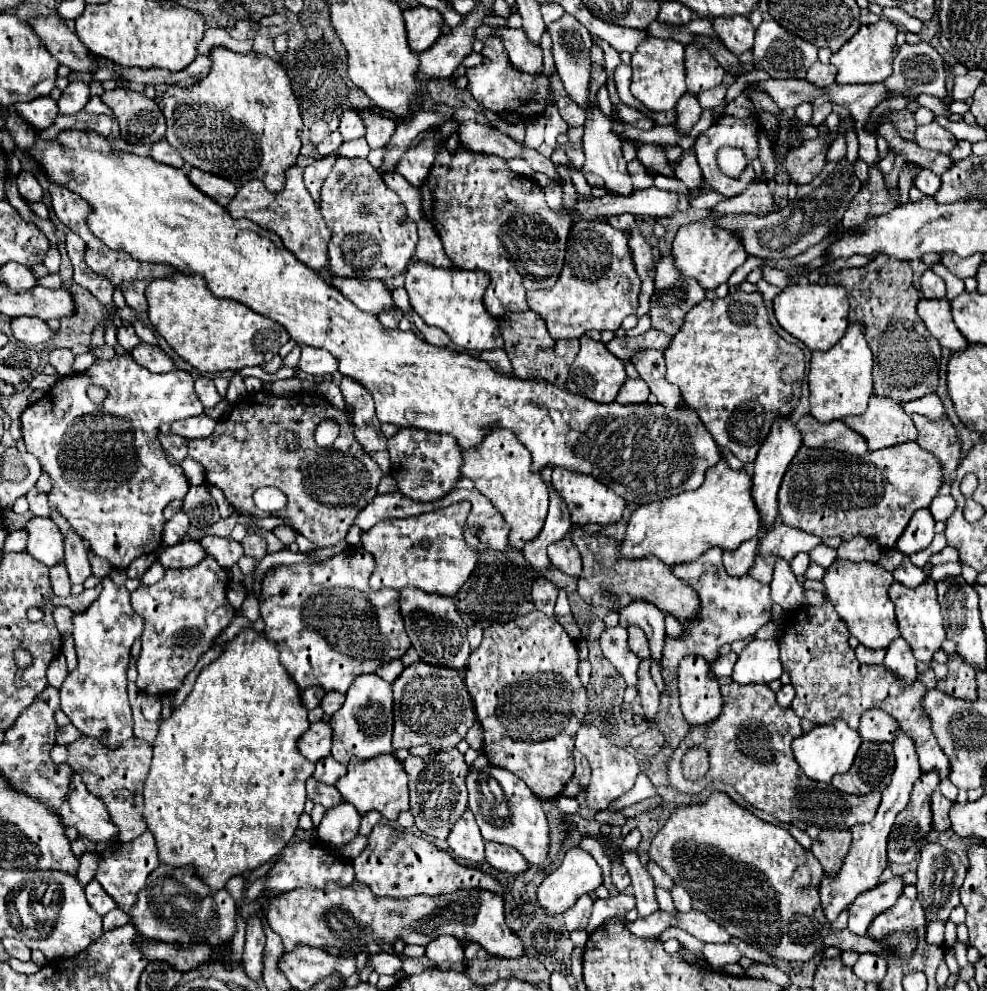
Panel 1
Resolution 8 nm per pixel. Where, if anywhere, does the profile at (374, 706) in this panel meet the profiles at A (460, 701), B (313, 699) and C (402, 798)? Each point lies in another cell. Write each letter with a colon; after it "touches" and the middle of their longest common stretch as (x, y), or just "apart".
A: touches (393, 716)
B: apart
C: touches (367, 759)

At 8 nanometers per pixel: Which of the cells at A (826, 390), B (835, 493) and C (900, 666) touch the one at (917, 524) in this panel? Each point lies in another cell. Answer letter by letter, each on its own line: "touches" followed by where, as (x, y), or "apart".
A: apart
B: touches (907, 524)
C: apart

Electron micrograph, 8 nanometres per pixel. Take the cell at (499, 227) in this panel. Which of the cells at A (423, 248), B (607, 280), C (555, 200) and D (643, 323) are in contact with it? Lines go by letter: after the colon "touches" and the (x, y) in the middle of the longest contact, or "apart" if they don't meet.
A: touches (440, 239)
B: touches (564, 257)
C: touches (549, 206)
D: apart

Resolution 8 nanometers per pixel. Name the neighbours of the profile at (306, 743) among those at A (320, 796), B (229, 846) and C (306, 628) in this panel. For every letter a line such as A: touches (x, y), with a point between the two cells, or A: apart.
A: apart
B: touches (299, 749)
C: apart

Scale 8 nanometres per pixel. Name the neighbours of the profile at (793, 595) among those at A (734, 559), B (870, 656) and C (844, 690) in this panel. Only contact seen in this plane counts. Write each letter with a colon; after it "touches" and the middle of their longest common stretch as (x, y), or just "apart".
A: apart
B: apart
C: touches (795, 608)

